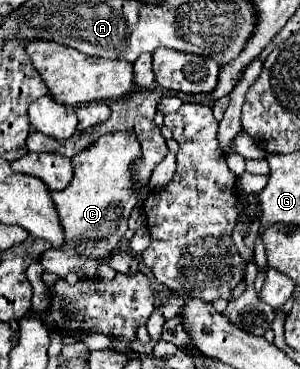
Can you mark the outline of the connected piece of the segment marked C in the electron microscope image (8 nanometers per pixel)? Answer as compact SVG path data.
M129 132L103 134L93 146L73 158L73 180L61 192L51 192L51 200L57 208L61 228L65 232L65 242L59 248L49 248L41 254L39 262L47 272L57 276L67 276L69 272L81 274L87 262L81 252L87 252L87 246L81 246L83 240L99 240L99 258L103 260L113 252L127 230L127 218L137 206L135 184L131 178L131 162L141 156L139 142Z

